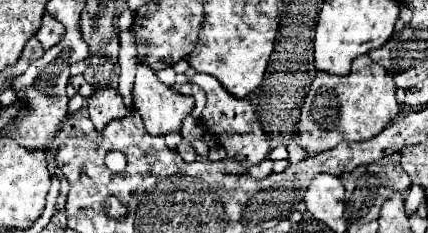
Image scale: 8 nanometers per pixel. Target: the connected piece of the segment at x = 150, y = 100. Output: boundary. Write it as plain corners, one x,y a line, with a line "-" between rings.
139,63
137,75
135,75
135,85
133,85
133,105
139,111
139,115
143,117
143,123
145,123
145,129
149,131
149,135
165,135
165,133
181,129
183,117
187,113
191,113
195,103
193,103
191,95
177,93
173,87
161,83
149,65

